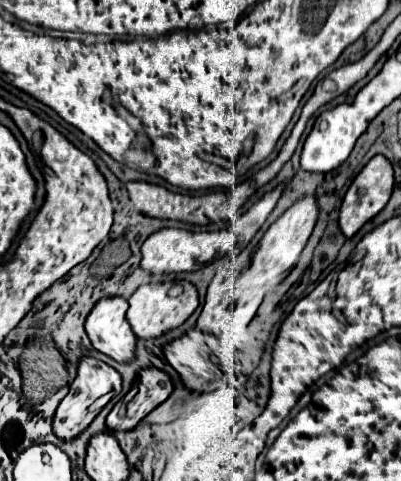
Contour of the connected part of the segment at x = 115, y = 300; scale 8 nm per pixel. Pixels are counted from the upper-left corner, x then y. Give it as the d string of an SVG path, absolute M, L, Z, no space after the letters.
M105 296L95 302L85 320L85 332L93 346L117 362L129 362L135 354L137 336L125 318L127 300L123 296Z

